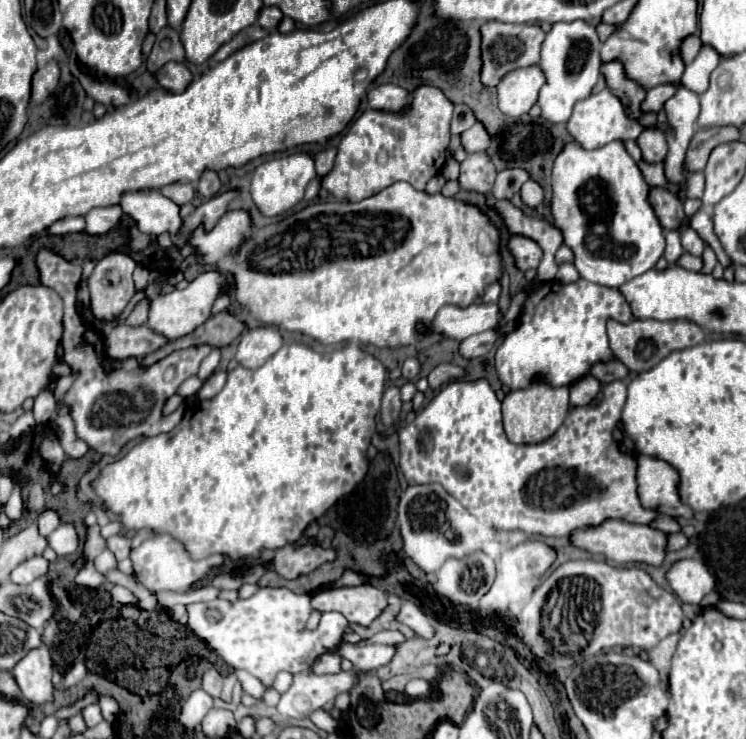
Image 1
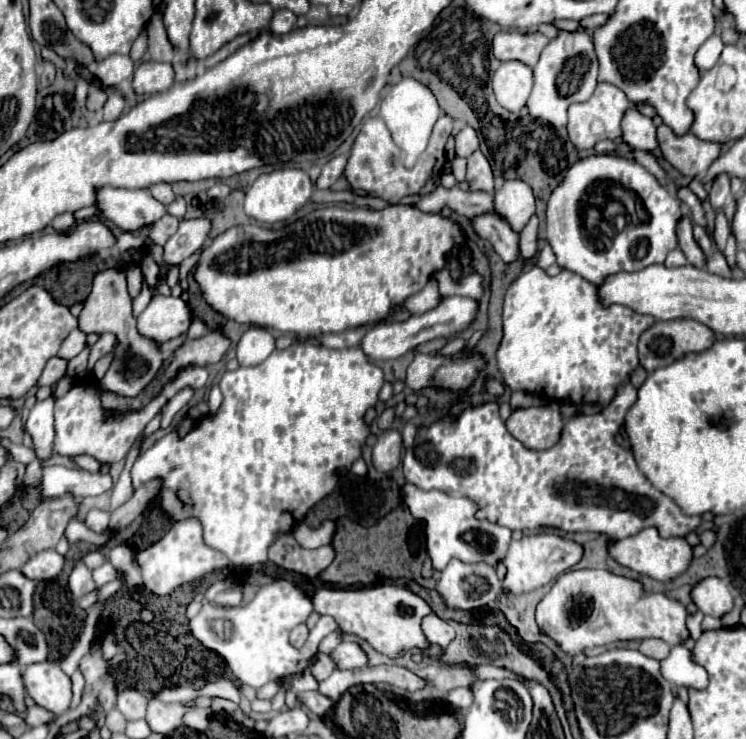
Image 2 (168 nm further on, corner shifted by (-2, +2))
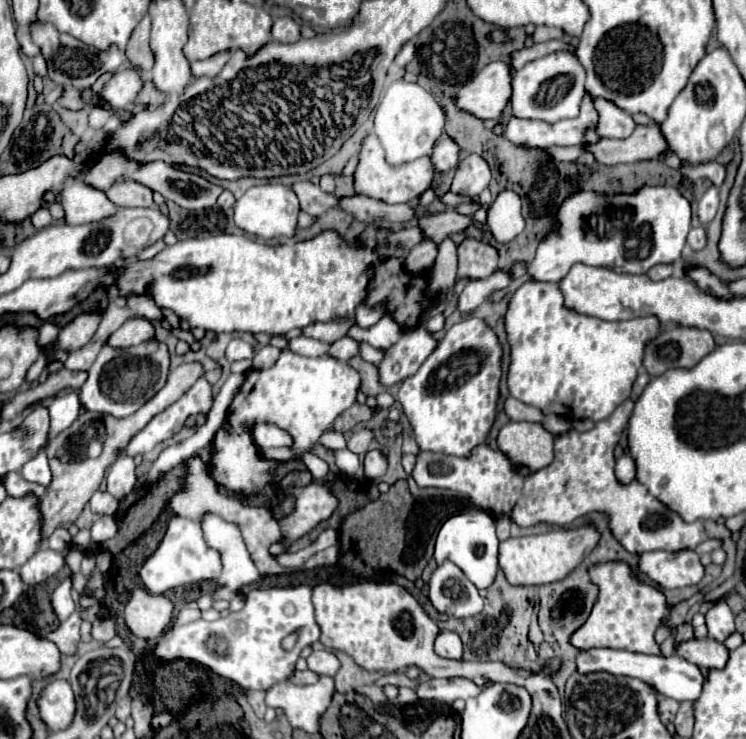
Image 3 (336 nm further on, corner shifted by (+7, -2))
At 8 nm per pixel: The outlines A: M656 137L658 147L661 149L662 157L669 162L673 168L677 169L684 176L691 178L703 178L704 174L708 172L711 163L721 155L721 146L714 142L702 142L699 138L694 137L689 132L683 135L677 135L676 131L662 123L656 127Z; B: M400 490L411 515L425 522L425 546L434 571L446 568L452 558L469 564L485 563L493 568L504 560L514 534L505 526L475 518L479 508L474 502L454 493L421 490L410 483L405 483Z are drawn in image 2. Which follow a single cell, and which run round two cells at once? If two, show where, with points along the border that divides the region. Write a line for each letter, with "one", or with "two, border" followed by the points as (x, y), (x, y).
A: one
B: one

